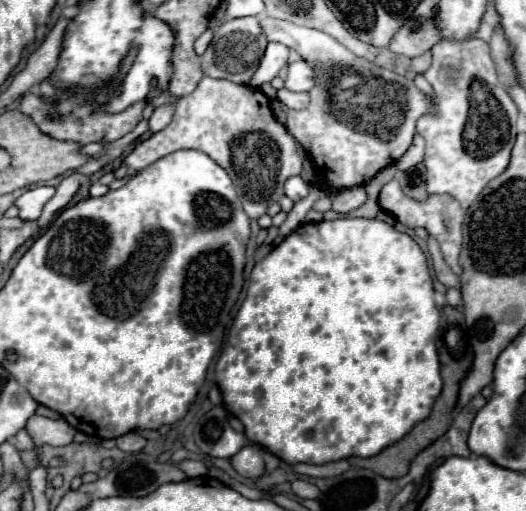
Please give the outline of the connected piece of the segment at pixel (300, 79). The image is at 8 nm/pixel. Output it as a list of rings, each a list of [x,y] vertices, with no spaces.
[[[303,59],[291,63],[287,67],[285,87],[289,91],[311,91],[315,87],[315,71],[313,71],[313,67]]]

